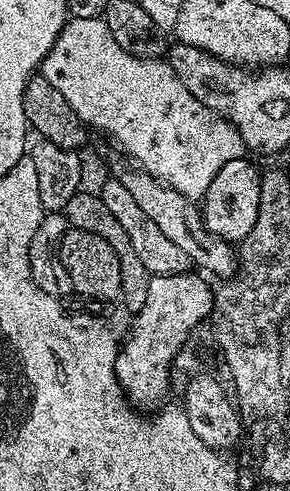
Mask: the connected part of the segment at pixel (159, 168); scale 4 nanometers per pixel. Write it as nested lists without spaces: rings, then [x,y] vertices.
[[[71,16],[43,59],[41,75],[47,80],[136,80],[139,84],[142,80],[155,80],[155,179],[193,201],[207,193],[209,182],[217,178],[217,170],[225,162],[244,159],[243,139],[229,121],[201,106],[185,90],[182,75],[166,59],[139,60],[133,54],[125,54],[100,17]]]

